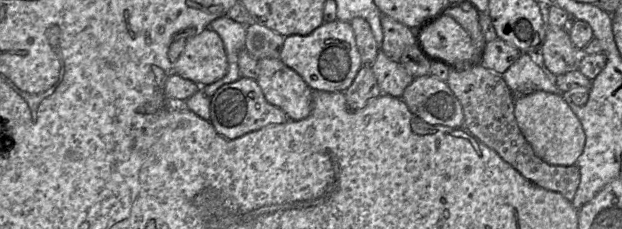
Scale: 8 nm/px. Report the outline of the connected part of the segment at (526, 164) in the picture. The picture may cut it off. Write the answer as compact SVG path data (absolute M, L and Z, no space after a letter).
M478 61L449 69L447 85L459 100L464 125L474 137L495 150L501 158L533 184L560 193L572 202L580 184L577 165L550 165L539 158L522 134L514 114L514 93L501 75L485 68Z

